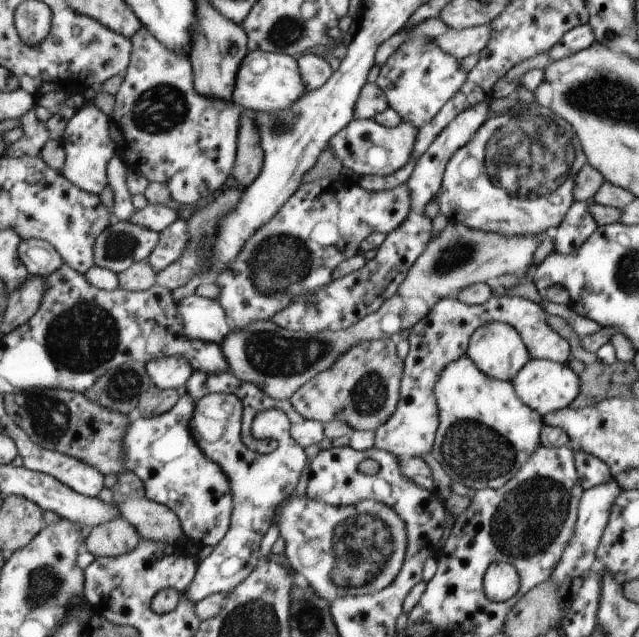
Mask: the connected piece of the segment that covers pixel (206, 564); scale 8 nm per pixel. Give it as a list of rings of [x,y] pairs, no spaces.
[[[212,393],[200,398],[195,401],[192,411],[192,437],[206,456],[227,474],[234,498],[230,527],[226,535],[215,545],[210,555],[198,561],[196,573],[184,591],[184,597],[194,604],[207,595],[230,593],[256,567],[258,543],[270,527],[272,511],[276,509],[276,503],[294,492],[298,477],[306,465],[303,447],[291,437],[285,442],[279,442],[277,448],[267,454],[248,450],[240,442],[241,411],[242,402],[235,394],[228,393]]]

